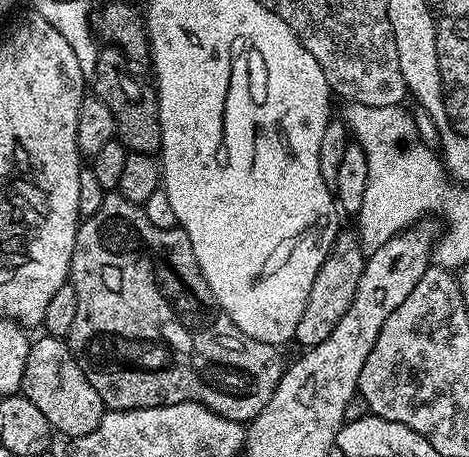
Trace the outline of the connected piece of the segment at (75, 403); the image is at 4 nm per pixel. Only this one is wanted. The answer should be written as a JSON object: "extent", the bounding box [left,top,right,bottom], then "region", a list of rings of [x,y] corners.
{"extent":[22,336,105,440],"region":[[[42,336],[35,338],[29,348],[29,360],[25,360],[22,394],[37,408],[41,408],[45,420],[49,420],[52,431],[68,434],[71,440],[85,436],[101,424],[105,407],[97,388],[89,384],[85,372],[71,354],[71,347],[62,338]]]}

